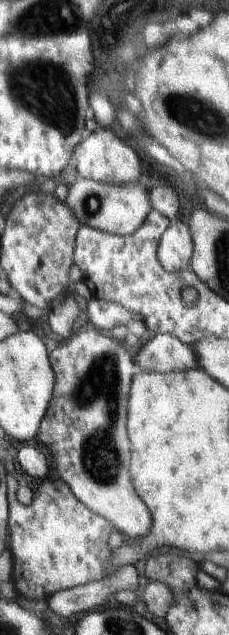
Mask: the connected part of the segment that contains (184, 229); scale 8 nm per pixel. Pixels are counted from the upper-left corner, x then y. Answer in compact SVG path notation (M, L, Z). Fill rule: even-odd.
M173 221L167 232L160 239L159 259L169 273L176 273L190 268L193 255L193 240L189 226L180 221Z

